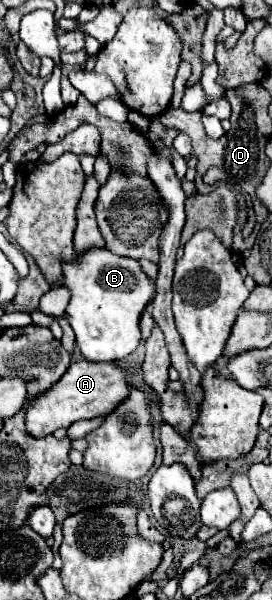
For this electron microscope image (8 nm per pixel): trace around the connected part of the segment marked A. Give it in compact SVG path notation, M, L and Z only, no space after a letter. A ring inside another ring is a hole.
M76 361L68 367L64 377L52 387L52 391L46 391L44 395L38 395L36 401L26 411L26 427L30 435L44 437L54 433L58 427L68 427L74 421L80 419L92 419L98 415L108 415L114 411L124 399L130 395L130 377L128 371L120 363L88 363L88 361Z

